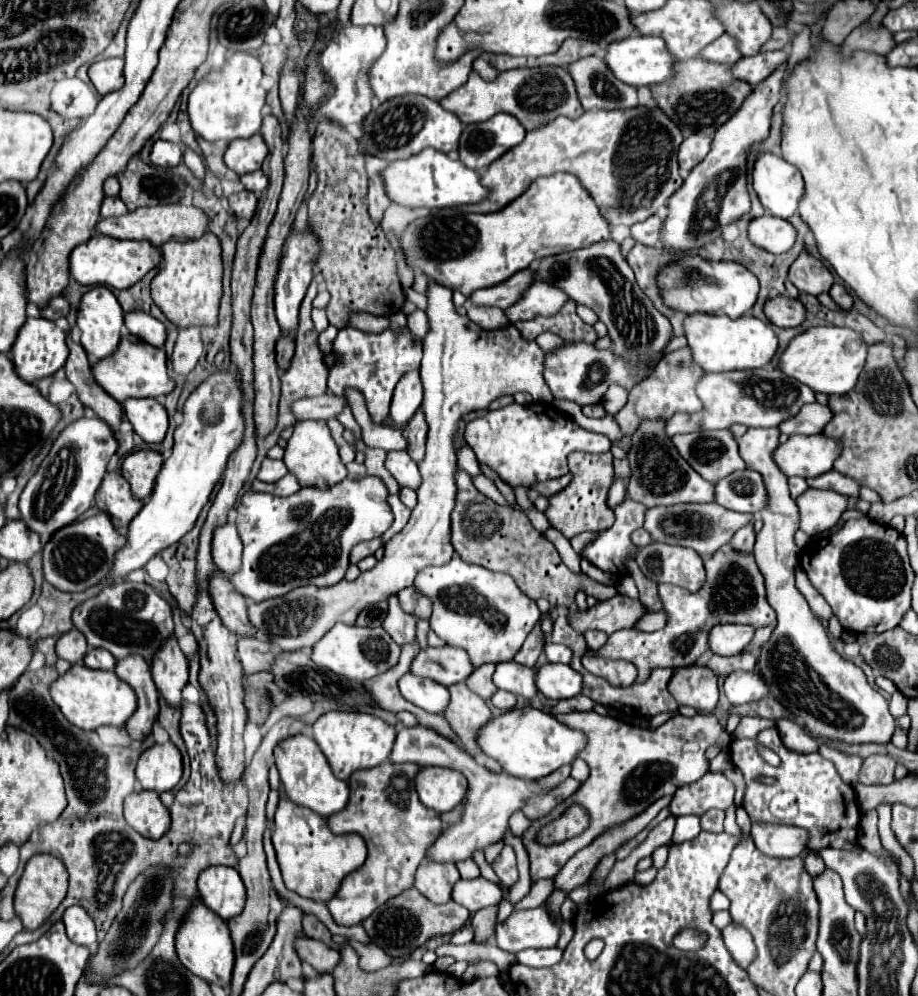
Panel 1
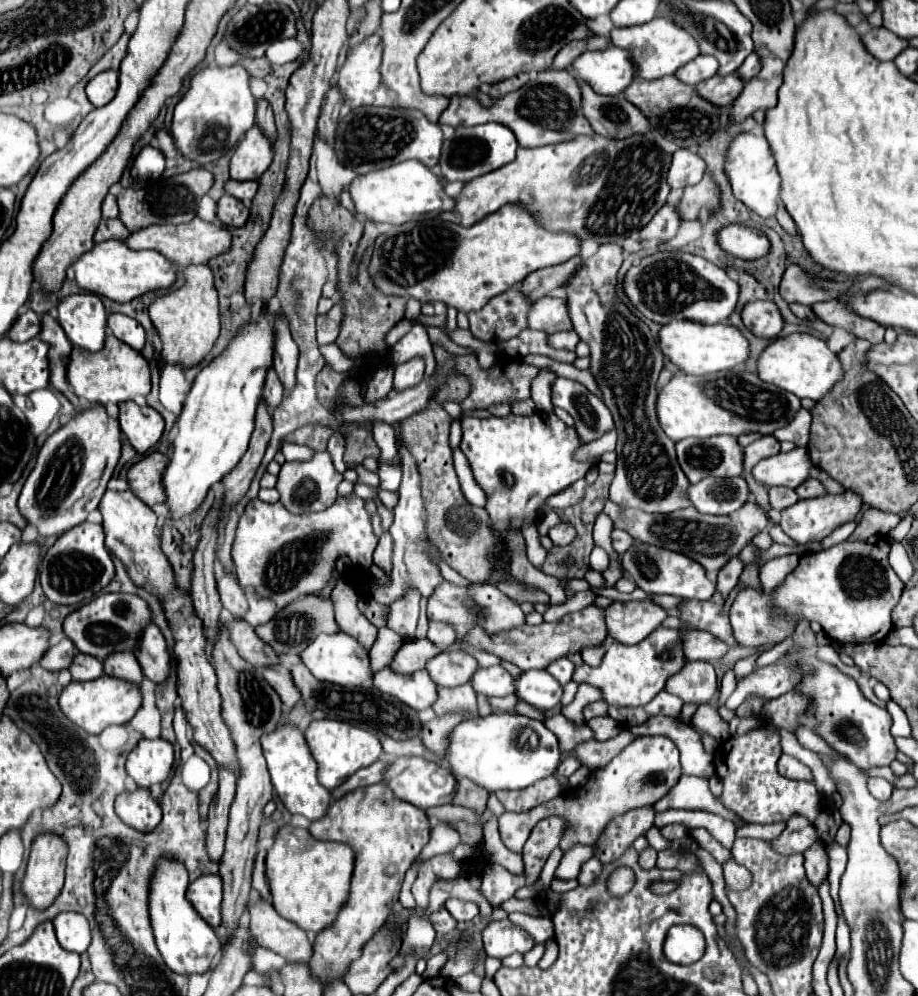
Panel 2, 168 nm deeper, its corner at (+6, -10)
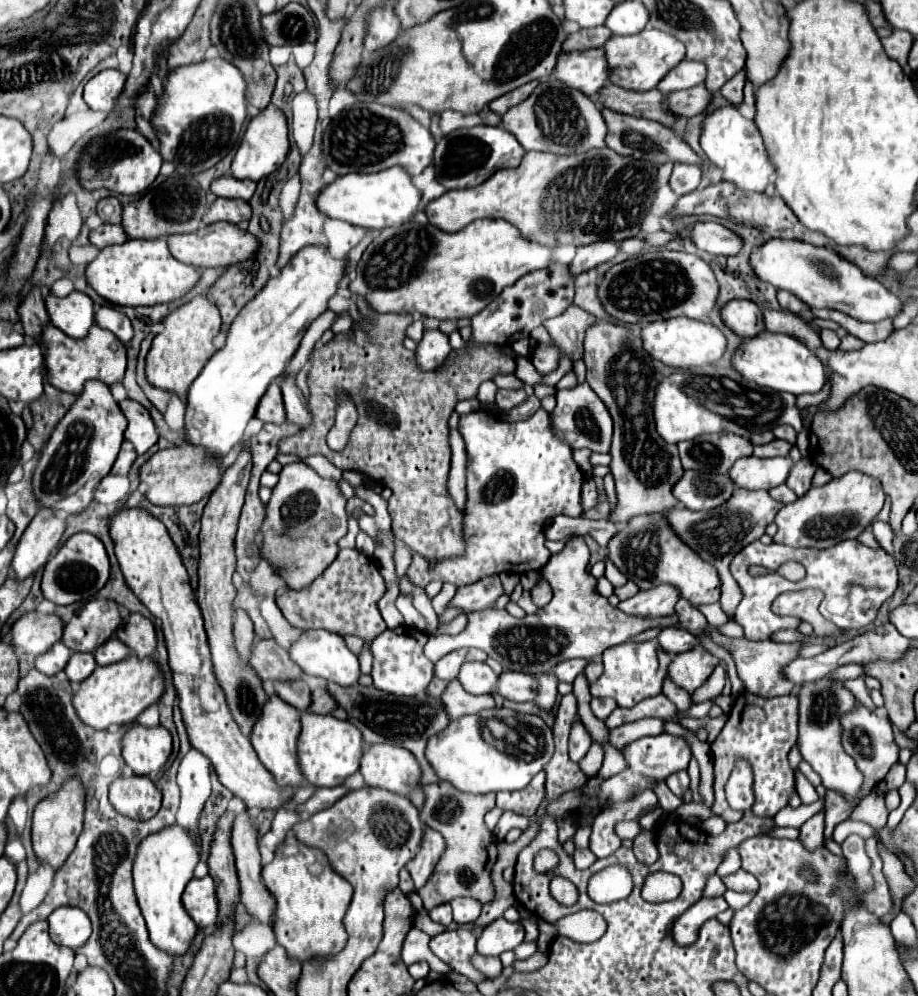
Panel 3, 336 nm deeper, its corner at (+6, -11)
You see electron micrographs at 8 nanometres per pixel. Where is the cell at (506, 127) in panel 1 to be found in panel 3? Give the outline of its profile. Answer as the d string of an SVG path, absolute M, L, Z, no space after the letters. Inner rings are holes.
M493 126L459 128L437 142L435 148L437 180L447 190L473 188L485 182L491 174L495 174L501 168L517 168L521 164L523 154L525 150L521 148L521 144L505 128L493 128Z

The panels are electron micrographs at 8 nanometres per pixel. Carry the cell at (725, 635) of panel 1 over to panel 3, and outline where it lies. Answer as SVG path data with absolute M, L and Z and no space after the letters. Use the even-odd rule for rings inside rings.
M663 628L657 636L657 642L661 648L665 648L669 654L681 654L685 650L691 650L697 644L697 638L681 628Z

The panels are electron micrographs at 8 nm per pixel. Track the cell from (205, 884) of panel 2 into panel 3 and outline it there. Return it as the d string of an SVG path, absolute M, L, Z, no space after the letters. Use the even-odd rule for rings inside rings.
M193 878L183 892L183 906L199 928L213 926L217 920L217 896L213 878Z

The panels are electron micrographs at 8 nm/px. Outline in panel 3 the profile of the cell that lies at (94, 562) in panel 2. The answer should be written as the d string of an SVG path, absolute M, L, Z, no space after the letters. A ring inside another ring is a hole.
M77 532L59 548L55 556L49 558L41 580L41 590L47 600L65 606L81 600L83 602L93 600L95 594L105 586L107 578L109 578L109 556L105 552L103 542L89 532Z

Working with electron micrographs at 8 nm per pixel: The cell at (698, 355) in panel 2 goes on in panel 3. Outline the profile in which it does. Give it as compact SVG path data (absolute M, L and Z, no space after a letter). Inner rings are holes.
M667 318L659 322L651 322L641 330L643 348L649 352L651 358L661 360L665 366L671 368L697 368L705 364L713 364L725 352L727 340L719 328L711 322L691 320L691 318Z

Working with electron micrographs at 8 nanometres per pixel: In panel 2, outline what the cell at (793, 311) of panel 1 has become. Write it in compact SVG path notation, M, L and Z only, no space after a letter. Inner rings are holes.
M753 301L743 307L743 323L751 329L757 337L775 339L779 337L785 319L773 301Z

